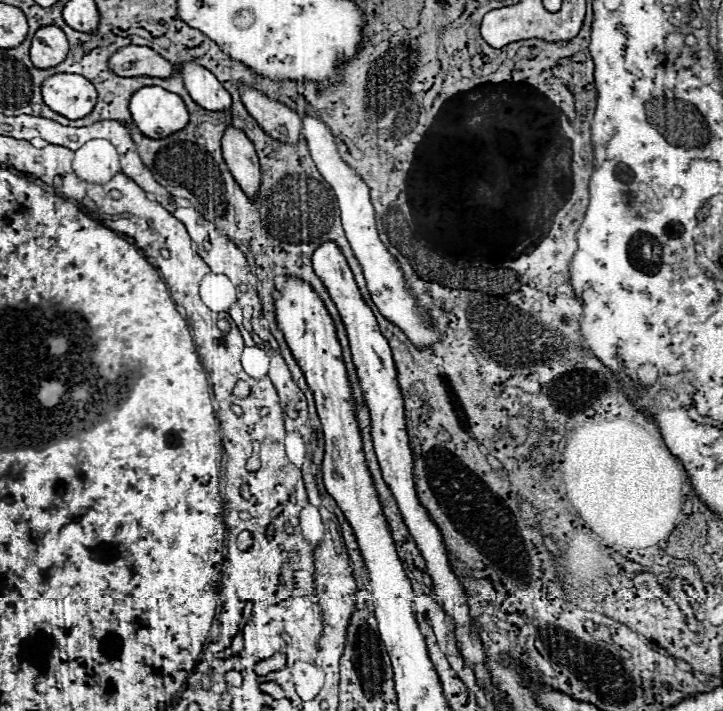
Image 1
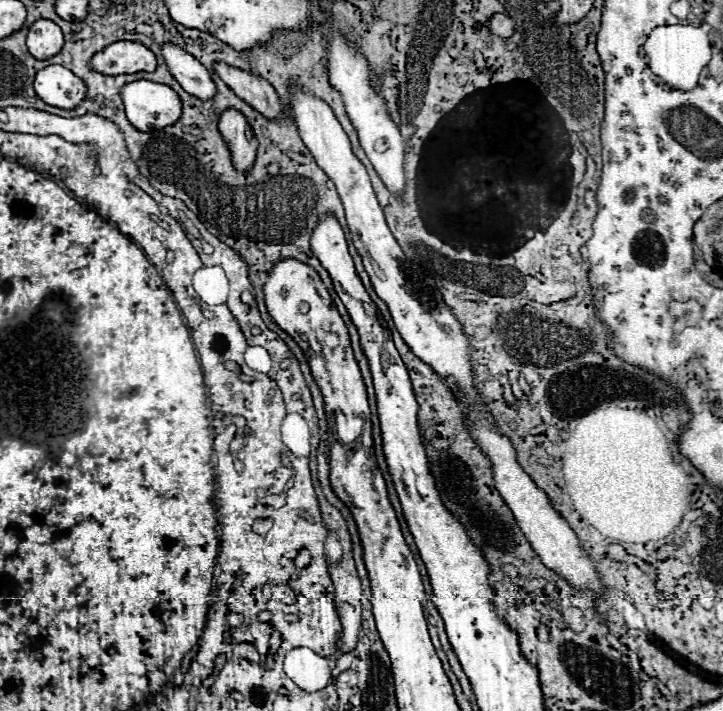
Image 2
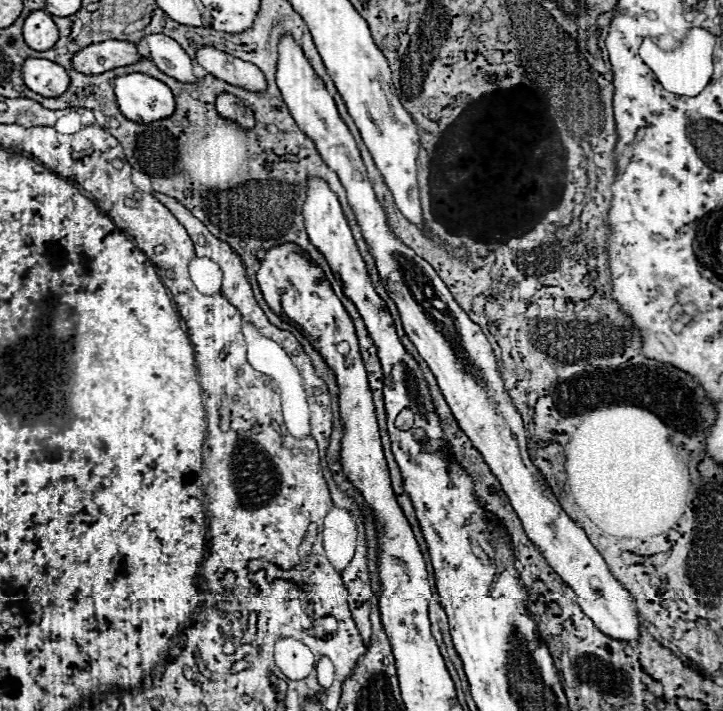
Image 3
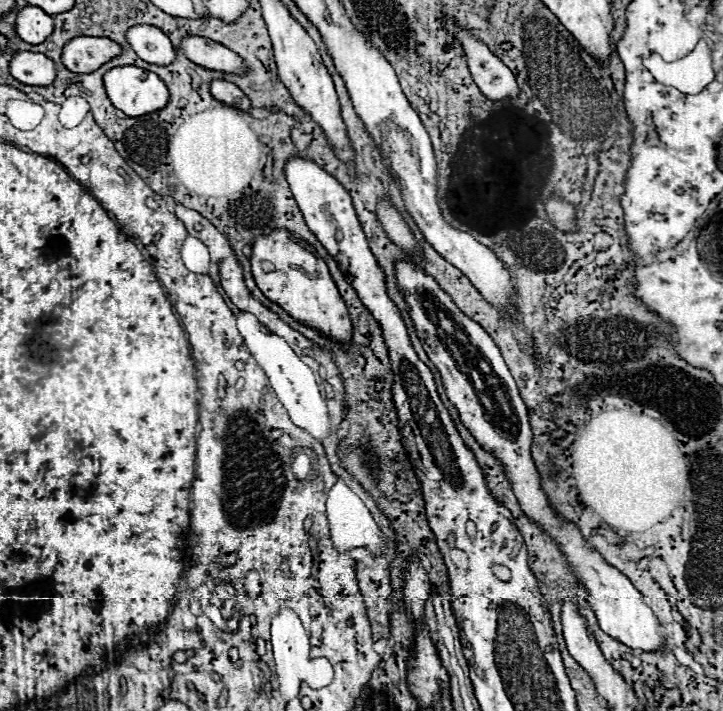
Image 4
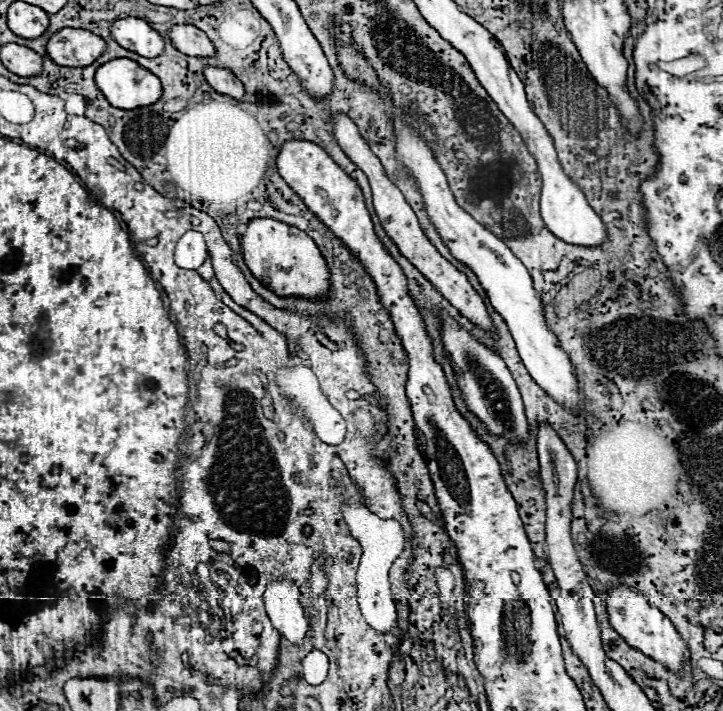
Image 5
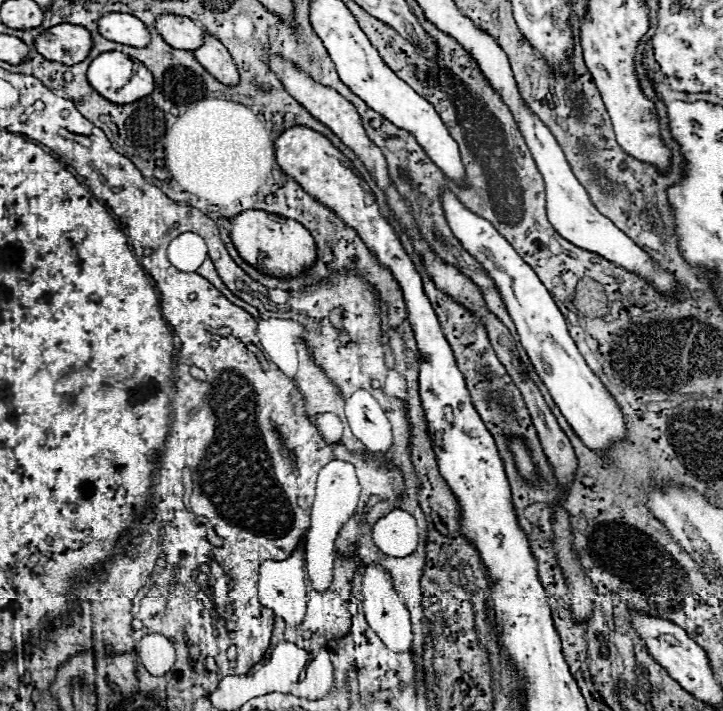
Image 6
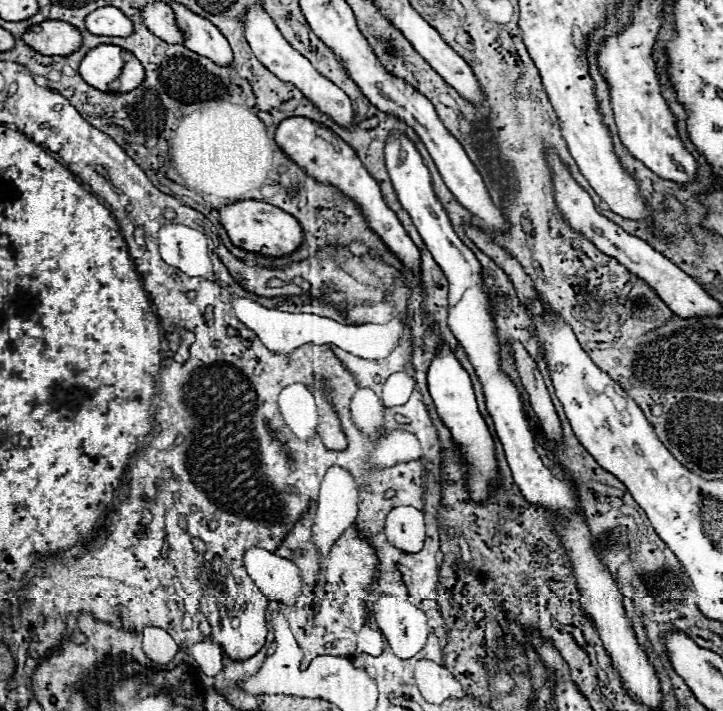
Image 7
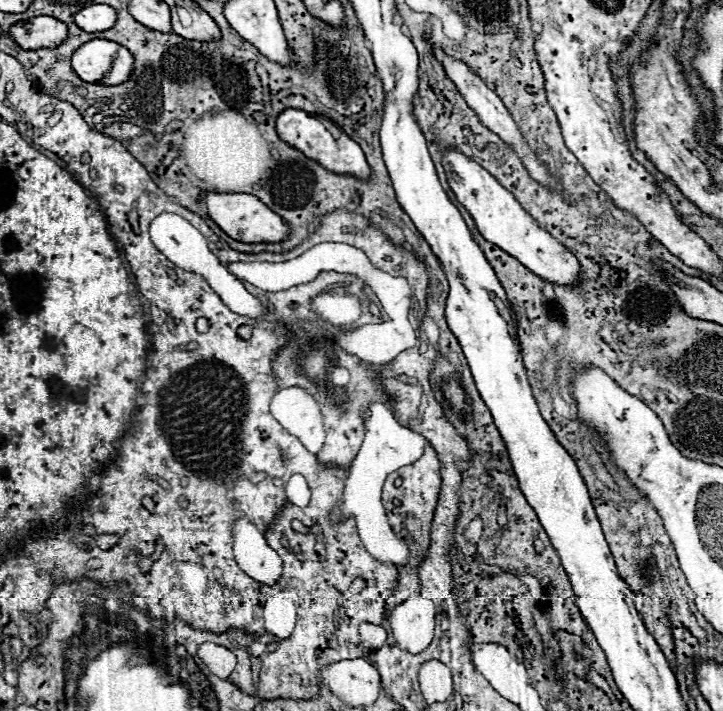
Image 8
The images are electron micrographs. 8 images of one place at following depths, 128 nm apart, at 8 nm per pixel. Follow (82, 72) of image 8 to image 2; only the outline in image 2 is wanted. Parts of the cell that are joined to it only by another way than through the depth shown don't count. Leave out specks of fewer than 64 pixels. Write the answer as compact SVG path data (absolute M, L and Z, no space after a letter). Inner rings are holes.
M134 80L122 86L126 118L142 132L160 130L178 122L182 104L178 94L152 80Z

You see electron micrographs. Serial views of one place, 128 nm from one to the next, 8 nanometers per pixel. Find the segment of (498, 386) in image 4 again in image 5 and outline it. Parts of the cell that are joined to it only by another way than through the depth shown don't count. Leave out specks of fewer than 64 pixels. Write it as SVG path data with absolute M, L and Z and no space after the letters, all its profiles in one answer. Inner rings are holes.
M442 314L442 342L450 352L458 386L464 394L466 406L474 412L492 434L504 436L508 440L522 442L528 438L528 422L524 416L524 406L516 382L512 380L510 370L506 368L504 360L484 344L480 344L470 332L462 330L448 314ZM624 586L612 590L606 596L606 606L608 606L608 614L610 614L610 624L612 628L636 650L640 650L642 654L650 656L652 660L660 662L664 668L668 668L670 672L674 672L676 676L682 676L684 672L684 662L690 658L690 652L684 644L684 640L680 638L678 630L672 626L672 622L656 608L652 608L638 592L628 590Z

